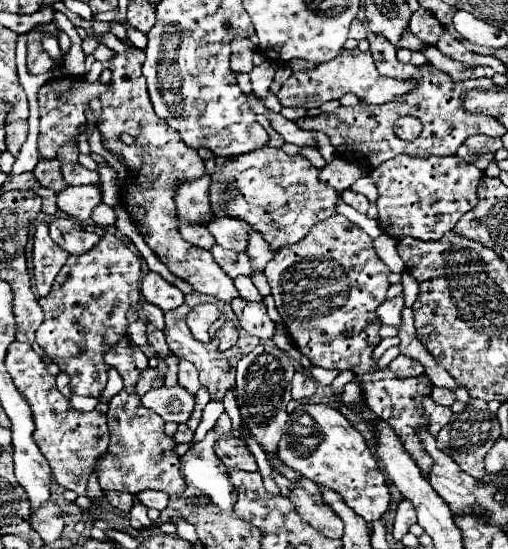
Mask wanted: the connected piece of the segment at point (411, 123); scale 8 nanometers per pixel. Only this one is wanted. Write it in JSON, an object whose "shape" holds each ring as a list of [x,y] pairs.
{"shape":[[[403,116],[403,118],[399,118],[399,120],[395,122],[394,132],[399,138],[412,141],[419,136],[422,128],[423,126],[417,118],[413,118],[413,116]]]}

